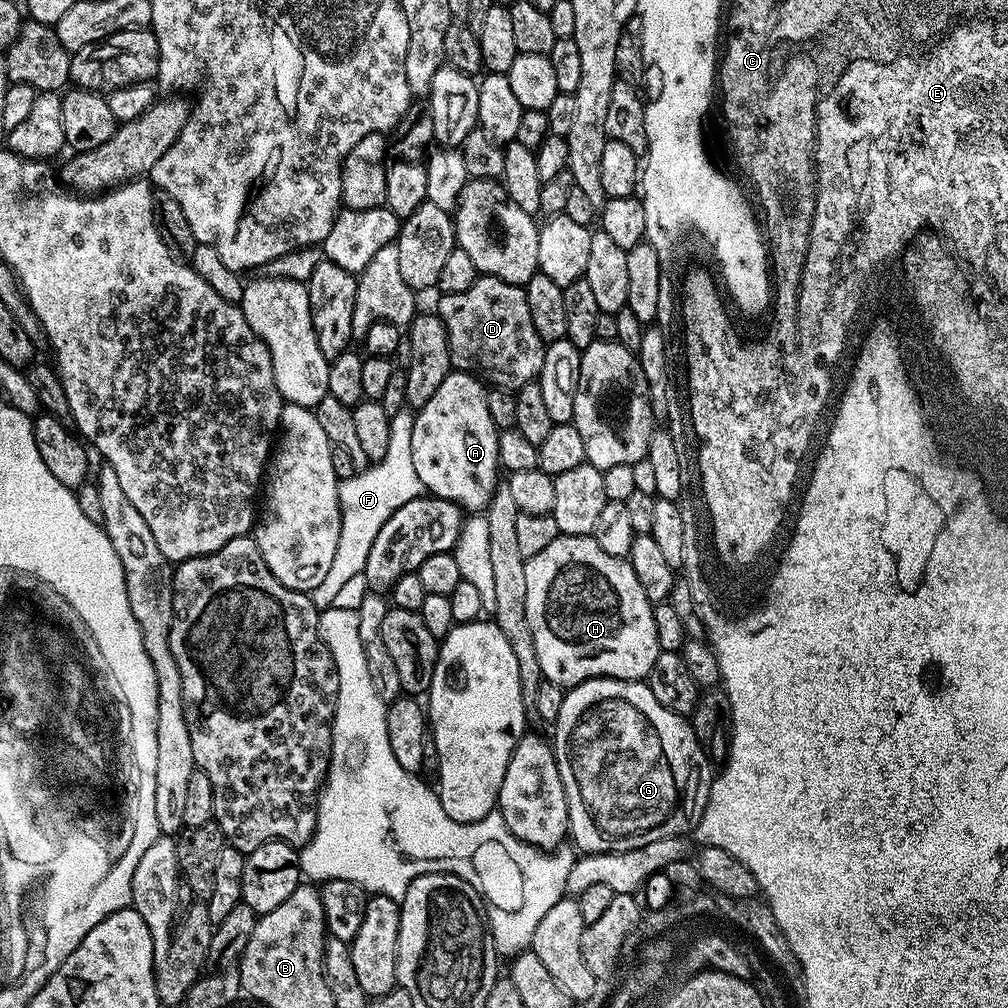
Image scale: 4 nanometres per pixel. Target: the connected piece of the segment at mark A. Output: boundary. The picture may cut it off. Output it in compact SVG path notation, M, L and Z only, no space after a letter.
M453 370L434 390L430 402L412 417L410 450L414 454L414 471L431 495L452 500L469 513L483 513L498 487L499 437L494 418L490 418L485 385L471 372Z

